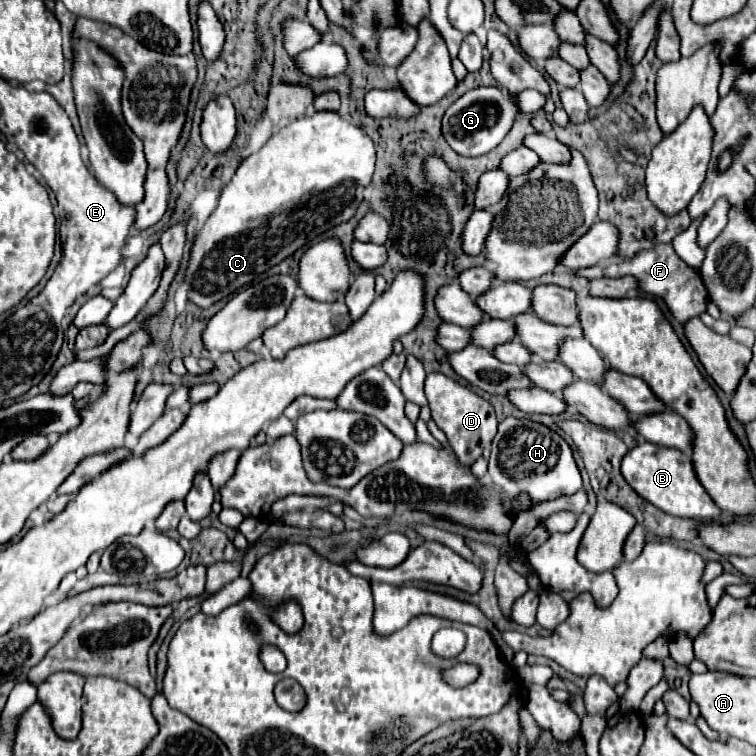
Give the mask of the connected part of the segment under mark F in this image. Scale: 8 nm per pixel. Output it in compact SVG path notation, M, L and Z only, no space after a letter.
M673 244L671 246L655 246L655 250L641 250L639 254L635 254L635 258L613 262L603 270L603 276L611 276L611 278L633 276L633 278L637 278L639 288L645 294L661 298L667 304L673 318L679 320L681 324L687 322L689 318L695 318L701 312L705 312L705 306L709 302L709 294L707 294L707 290L703 286L701 274L697 270L693 270L691 266L687 266L675 254Z

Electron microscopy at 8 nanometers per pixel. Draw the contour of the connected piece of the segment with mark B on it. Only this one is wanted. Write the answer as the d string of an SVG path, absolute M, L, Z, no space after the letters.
M641 442L623 456L621 474L641 498L645 498L647 502L671 516L683 516L693 520L713 520L719 516L719 508L703 490L691 468L689 452L663 448L651 442Z

